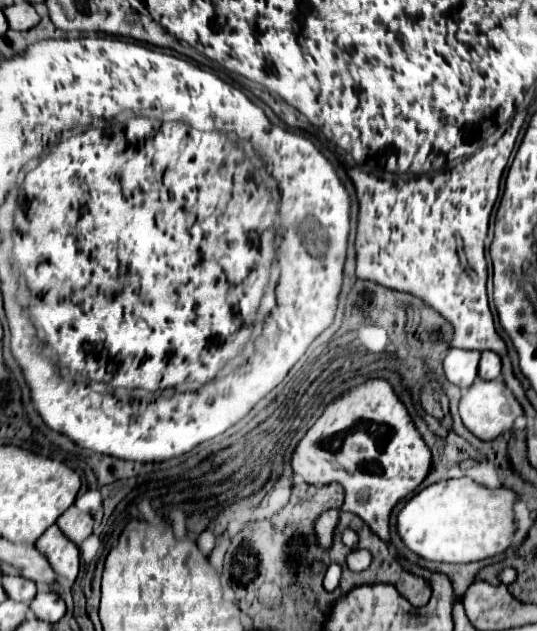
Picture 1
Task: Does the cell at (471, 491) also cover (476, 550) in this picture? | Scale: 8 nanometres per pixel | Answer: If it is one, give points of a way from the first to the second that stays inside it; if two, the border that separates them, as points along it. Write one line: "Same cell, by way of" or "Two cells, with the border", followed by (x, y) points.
Same cell, by way of (461, 519)

